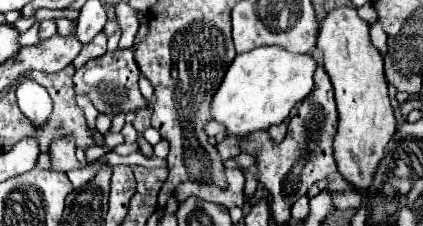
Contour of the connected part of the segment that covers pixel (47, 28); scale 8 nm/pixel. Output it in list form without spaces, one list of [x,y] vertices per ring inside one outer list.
[[[45,19],[41,21],[41,29],[39,29],[39,37],[41,39],[49,39],[57,33],[57,19]]]

